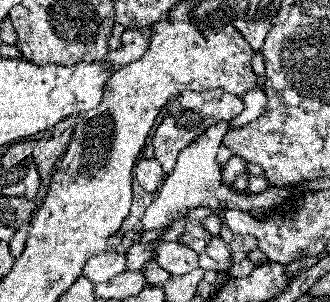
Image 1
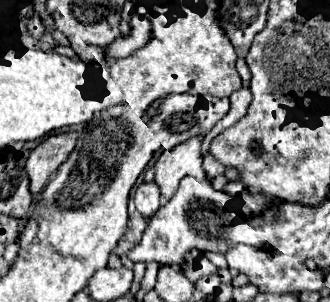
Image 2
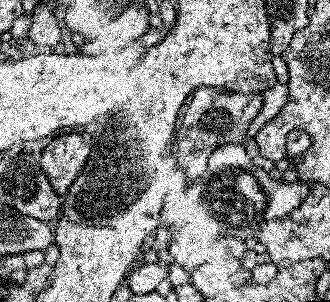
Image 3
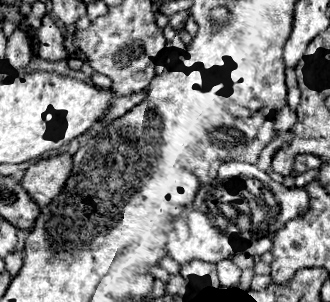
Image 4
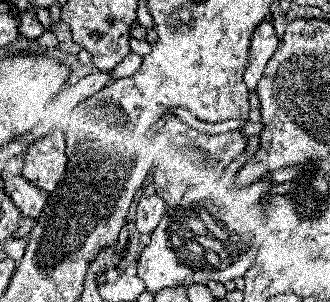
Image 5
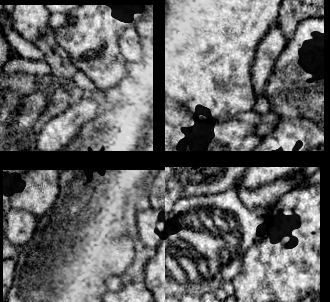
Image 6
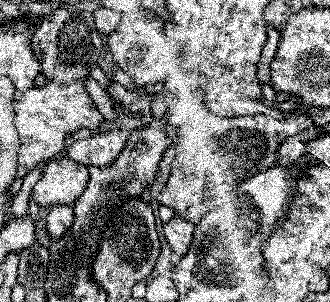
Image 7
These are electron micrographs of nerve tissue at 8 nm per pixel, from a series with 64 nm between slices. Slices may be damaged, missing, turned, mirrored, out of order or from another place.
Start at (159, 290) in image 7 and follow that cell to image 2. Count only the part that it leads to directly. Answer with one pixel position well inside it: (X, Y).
(109, 284)

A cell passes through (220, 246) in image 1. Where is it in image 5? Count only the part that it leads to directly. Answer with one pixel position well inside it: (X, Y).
(200, 297)

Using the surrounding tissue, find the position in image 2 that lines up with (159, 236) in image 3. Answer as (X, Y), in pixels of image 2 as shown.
(128, 244)

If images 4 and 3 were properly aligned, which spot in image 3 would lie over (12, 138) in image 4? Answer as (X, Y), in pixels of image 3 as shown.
(29, 112)

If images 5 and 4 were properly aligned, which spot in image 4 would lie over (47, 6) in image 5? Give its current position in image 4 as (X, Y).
(71, 35)

